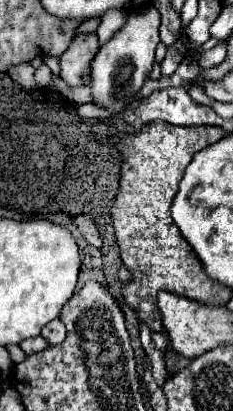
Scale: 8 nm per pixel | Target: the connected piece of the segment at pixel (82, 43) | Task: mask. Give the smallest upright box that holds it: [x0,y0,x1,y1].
[59,33,99,87]

